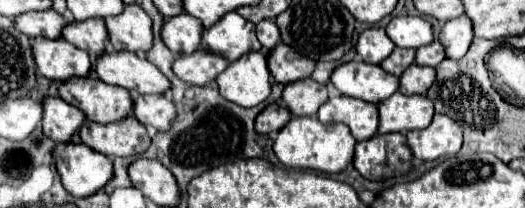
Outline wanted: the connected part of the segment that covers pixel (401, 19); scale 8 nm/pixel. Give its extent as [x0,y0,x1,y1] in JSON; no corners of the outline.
[387,16,433,48]

